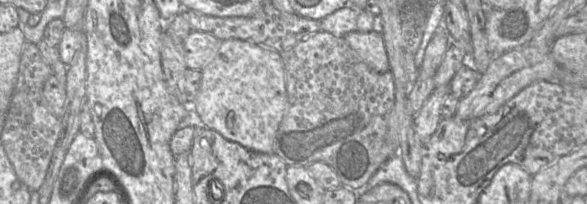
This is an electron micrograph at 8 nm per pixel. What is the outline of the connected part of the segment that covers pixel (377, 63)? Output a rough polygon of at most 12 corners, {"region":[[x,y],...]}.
{"region":[[355,30],[344,39],[370,68],[390,70],[382,33]]}

